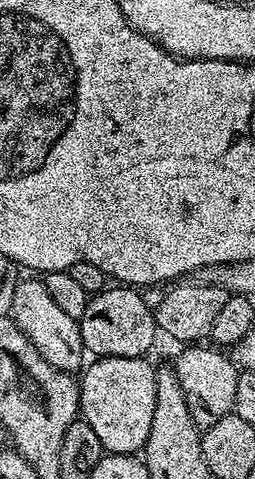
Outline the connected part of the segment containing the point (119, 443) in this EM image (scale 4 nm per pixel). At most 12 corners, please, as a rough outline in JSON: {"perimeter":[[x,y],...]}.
{"perimeter":[[96,357],[78,381],[105,454],[139,454],[156,365]]}

